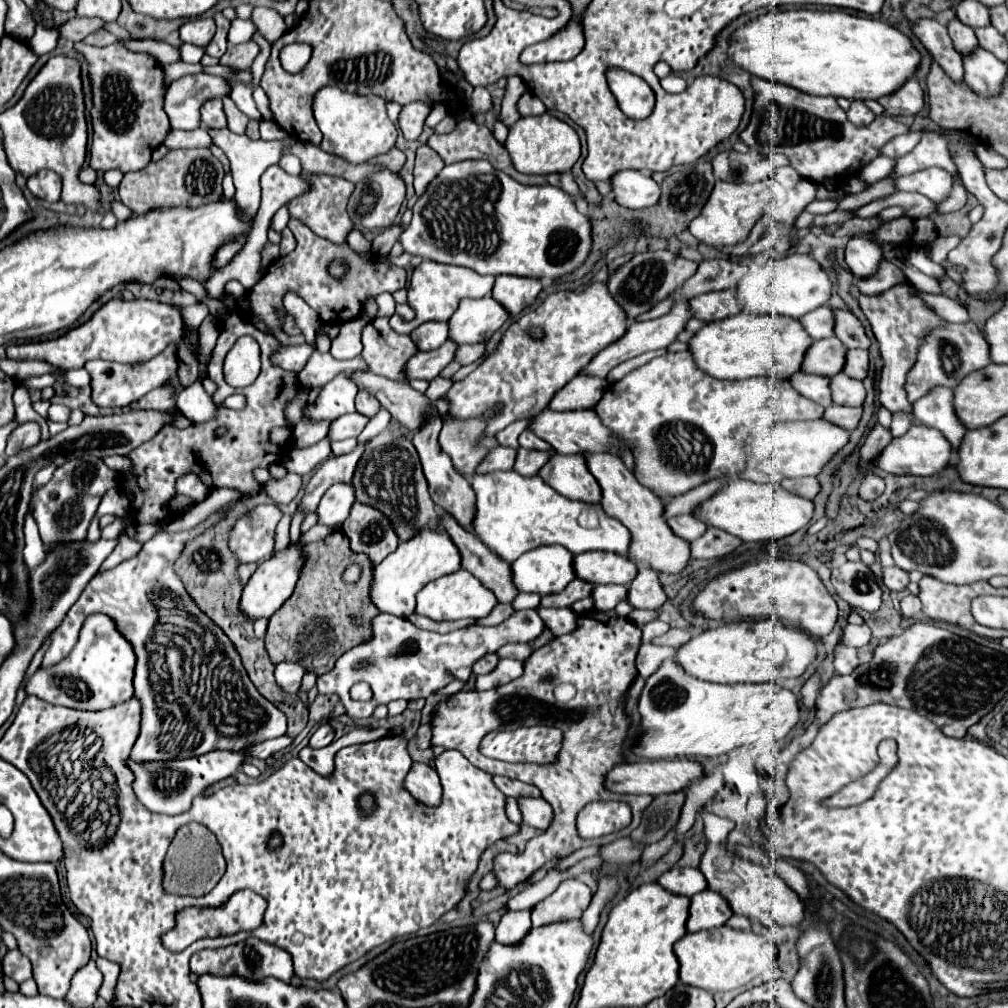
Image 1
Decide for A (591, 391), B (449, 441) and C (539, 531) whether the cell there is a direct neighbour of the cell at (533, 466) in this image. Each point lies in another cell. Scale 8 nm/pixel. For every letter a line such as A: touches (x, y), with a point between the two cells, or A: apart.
A: apart
B: apart
C: touches (523, 475)

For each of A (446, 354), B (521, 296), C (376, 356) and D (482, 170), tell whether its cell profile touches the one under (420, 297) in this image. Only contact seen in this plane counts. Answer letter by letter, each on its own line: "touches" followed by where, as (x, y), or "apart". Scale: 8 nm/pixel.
A: apart
B: touches (493, 285)
C: touches (394, 330)
D: touches (459, 265)

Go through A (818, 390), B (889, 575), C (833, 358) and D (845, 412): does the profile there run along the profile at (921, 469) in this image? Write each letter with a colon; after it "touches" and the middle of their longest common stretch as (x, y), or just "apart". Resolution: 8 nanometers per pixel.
A: apart
B: apart
C: apart
D: apart

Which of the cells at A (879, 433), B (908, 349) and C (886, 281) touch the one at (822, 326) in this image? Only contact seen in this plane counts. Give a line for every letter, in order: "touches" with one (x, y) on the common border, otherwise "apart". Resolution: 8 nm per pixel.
A: apart
B: apart
C: apart

